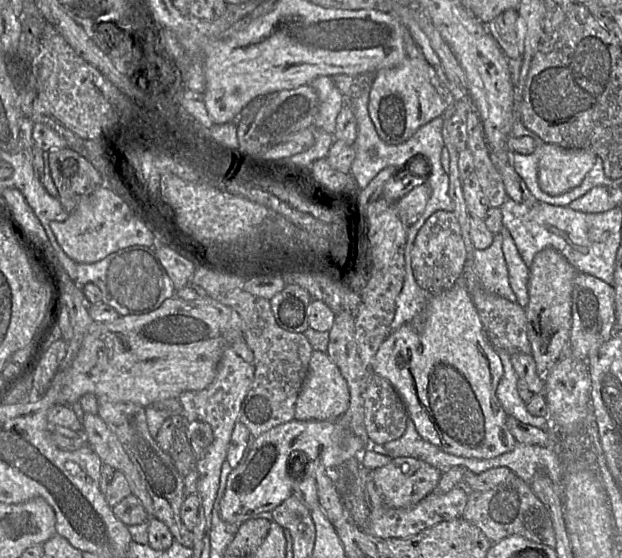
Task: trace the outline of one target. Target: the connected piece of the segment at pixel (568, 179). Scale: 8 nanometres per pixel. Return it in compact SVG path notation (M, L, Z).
M543 143L538 162L541 188L555 196L579 186L597 161L597 156L586 150L563 148Z

